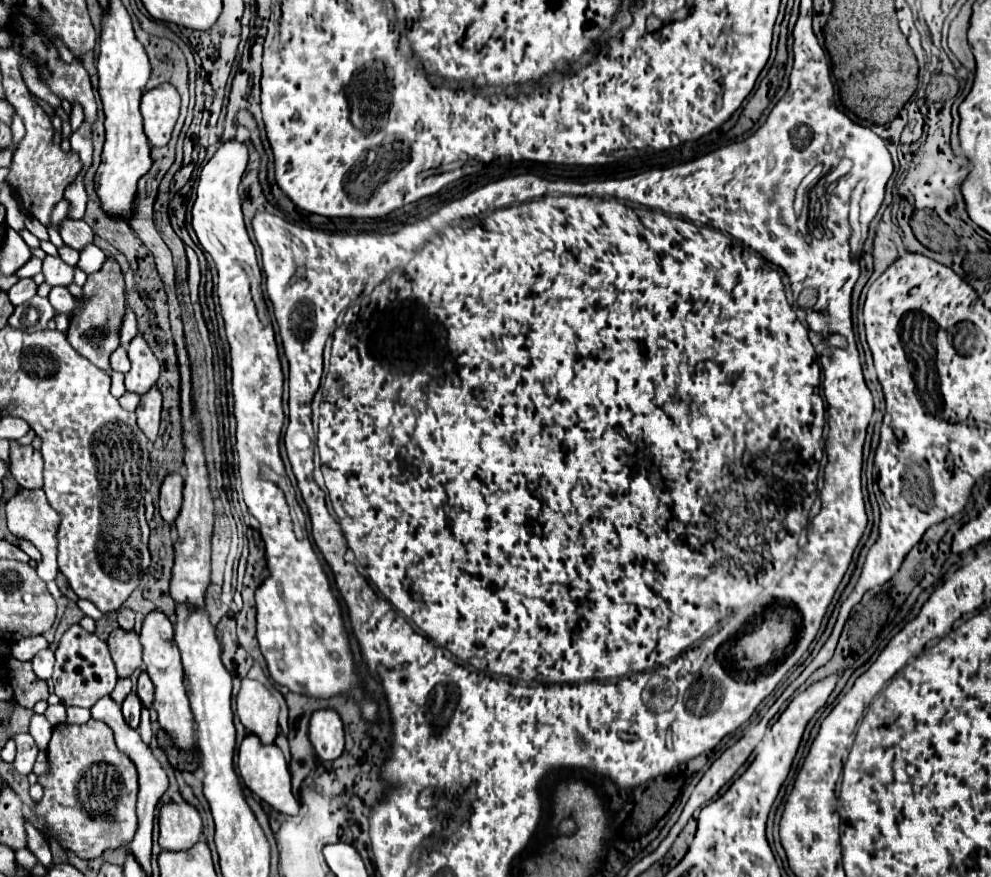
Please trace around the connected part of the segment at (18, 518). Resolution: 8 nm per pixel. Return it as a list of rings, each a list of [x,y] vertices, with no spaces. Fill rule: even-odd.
[[[23,489],[21,493],[13,495],[13,497],[7,501],[5,513],[7,513],[9,531],[11,531],[15,537],[29,539],[29,541],[41,551],[43,561],[41,561],[41,565],[37,565],[37,575],[39,575],[43,581],[53,581],[55,575],[57,575],[57,571],[59,571],[59,569],[57,569],[57,539],[55,539],[55,533],[57,533],[61,515],[59,515],[59,511],[53,511],[53,507],[49,505],[49,501],[47,501],[47,497],[45,497],[45,491],[43,491],[43,489]]]

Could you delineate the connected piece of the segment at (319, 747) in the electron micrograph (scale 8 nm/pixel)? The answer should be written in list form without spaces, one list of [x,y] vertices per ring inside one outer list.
[[[319,709],[311,715],[309,739],[323,761],[333,761],[343,753],[345,731],[335,709]]]

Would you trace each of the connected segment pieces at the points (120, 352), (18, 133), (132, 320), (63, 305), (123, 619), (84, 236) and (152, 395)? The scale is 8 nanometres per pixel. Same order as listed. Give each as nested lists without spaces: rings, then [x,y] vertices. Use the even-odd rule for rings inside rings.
[[[119,347],[111,355],[111,369],[119,371],[119,373],[127,373],[129,371],[129,359],[127,359],[127,351],[123,347]]]
[[[13,115],[13,123],[11,123],[11,131],[13,131],[13,145],[19,145],[25,137],[25,129],[23,129],[23,121],[19,119],[19,115]]]
[[[129,309],[121,325],[121,345],[127,347],[135,335],[137,335],[137,317],[135,317],[135,311]]]
[[[53,287],[49,293],[49,301],[57,313],[67,313],[73,309],[73,295],[67,287]]]
[[[121,607],[121,609],[117,609],[117,611],[113,611],[113,615],[115,615],[115,619],[117,619],[117,623],[123,627],[123,629],[133,629],[133,621],[135,621],[135,613],[133,613],[133,609],[129,609],[129,607]]]
[[[65,219],[61,223],[61,229],[59,229],[65,245],[81,251],[85,245],[93,243],[93,231],[91,227],[83,221],[83,219]]]
[[[153,385],[143,397],[137,407],[137,423],[141,431],[147,435],[147,439],[153,443],[159,431],[159,413],[161,413],[161,391],[157,385]]]

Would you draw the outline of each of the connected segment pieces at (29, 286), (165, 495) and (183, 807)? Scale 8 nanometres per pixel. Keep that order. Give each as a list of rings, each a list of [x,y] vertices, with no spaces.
[[[19,279],[11,289],[9,289],[9,299],[13,305],[19,305],[23,301],[29,301],[37,293],[37,283],[33,279]]]
[[[171,473],[165,477],[161,485],[161,499],[159,499],[159,511],[167,525],[171,525],[177,519],[181,503],[183,503],[183,477],[181,473]]]
[[[165,803],[159,811],[159,845],[163,851],[185,851],[199,841],[203,823],[199,811],[183,803]]]

